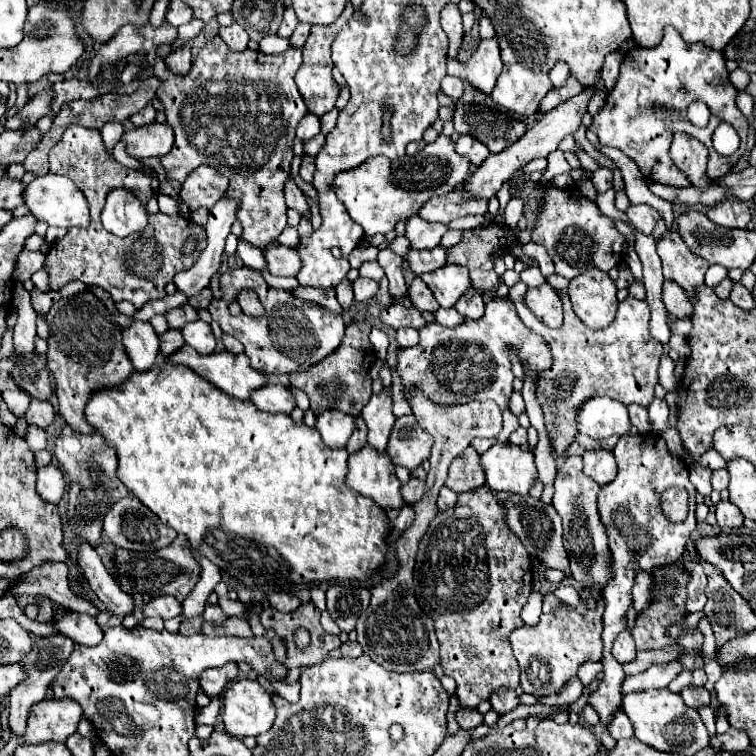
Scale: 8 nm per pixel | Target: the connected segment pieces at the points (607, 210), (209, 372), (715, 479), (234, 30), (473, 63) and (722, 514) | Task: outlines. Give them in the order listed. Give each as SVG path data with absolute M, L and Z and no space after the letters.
M609 189L609 193L599 193L597 195L597 207L611 219L621 219L627 223L627 217L615 207L615 191Z
M183 345L183 349L179 349L179 353L173 353L171 357L167 357L169 363L175 363L175 365L185 365L189 369L193 369L199 377L205 377L209 383L217 385L221 391L237 397L237 399L249 399L251 391L259 389L261 385L267 383L265 375L261 371L255 371L247 357L241 353L241 355L233 355L229 351L215 351L215 353L209 353L209 355L199 355L195 353L195 349L191 349L191 345Z
M719 469L719 471L713 471L713 477L711 477L711 485L715 491L723 491L727 489L727 483L729 483L729 475L725 469Z
M237 23L229 25L229 27L221 27L219 29L219 35L223 37L223 41L233 49L233 51L245 51L247 49L247 33L245 29L241 29Z
M481 39L477 51L467 63L459 63L457 59L447 59L447 73L459 79L469 81L483 93L491 93L497 75L501 73L501 55L499 55L499 39Z
M719 501L717 503L717 525L725 531L731 531L731 529L739 529L743 525L743 515L741 511L729 503L729 501Z

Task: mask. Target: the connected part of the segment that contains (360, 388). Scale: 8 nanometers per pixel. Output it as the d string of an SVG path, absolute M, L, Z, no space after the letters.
M369 323L347 325L345 337L343 337L339 349L335 349L335 353L331 353L331 357L325 357L323 361L319 361L319 365L313 365L311 369L307 369L303 373L289 375L291 385L305 391L307 397L311 399L311 409L315 415L319 415L325 409L339 409L343 413L359 415L363 405L369 401L371 377L369 377L367 369L371 369L371 365L375 363L375 353L369 343L369 331L371 331Z

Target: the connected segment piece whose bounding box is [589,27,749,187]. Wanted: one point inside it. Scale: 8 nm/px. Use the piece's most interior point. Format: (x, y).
(648, 105)

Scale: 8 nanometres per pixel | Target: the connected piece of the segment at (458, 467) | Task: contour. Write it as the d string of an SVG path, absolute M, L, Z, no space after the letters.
M471 445L453 459L445 485L455 493L465 493L485 485L485 473L479 467L479 455Z

